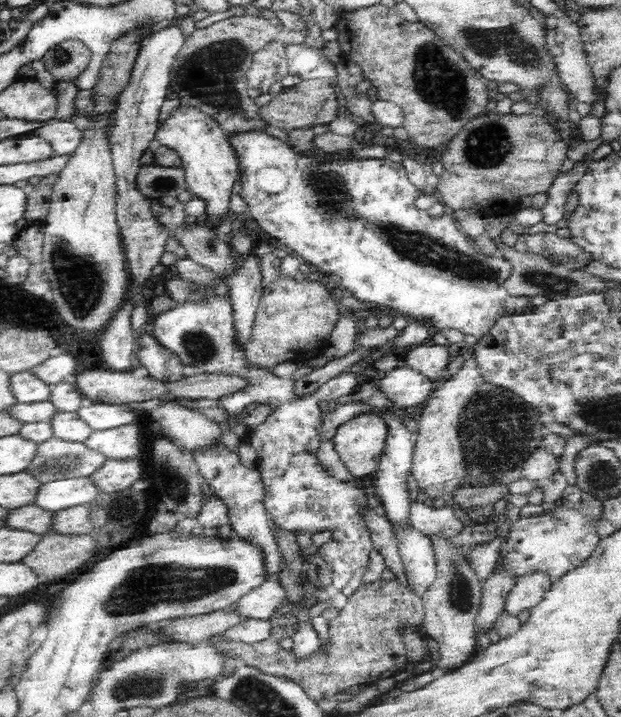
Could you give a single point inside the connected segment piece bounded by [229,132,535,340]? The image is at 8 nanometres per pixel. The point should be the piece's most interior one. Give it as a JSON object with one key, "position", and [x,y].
{"position":[356,219]}

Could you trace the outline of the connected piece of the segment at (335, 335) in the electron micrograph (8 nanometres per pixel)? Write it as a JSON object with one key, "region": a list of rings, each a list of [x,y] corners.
{"region":[[[353,316],[341,317],[328,338],[327,347],[322,356],[326,356],[330,361],[336,361],[351,354],[357,347],[357,331],[356,318]]]}

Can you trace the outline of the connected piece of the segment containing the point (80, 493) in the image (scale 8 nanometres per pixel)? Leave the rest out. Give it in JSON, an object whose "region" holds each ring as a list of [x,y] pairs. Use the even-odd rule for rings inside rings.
{"region":[[[92,477],[65,478],[41,484],[34,503],[50,511],[60,511],[93,501],[100,494],[100,488]]]}

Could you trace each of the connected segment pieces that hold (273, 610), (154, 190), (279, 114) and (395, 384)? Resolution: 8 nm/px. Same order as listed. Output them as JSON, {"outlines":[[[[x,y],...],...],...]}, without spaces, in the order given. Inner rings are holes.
{"outlines":[[[[268,578],[239,600],[238,613],[250,619],[270,619],[277,614],[285,596],[286,587],[278,580]]],[[[156,164],[141,165],[135,176],[136,188],[148,199],[178,196],[187,190],[186,175],[182,167]]],[[[327,79],[303,80],[291,88],[286,88],[271,96],[272,99],[266,106],[259,108],[259,115],[268,124],[281,128],[284,132],[294,130],[312,129],[318,124],[329,124],[337,117],[341,104],[337,97],[338,90],[333,82]]],[[[398,367],[380,380],[382,389],[402,408],[427,401],[437,385],[432,379],[409,367]]]]}

